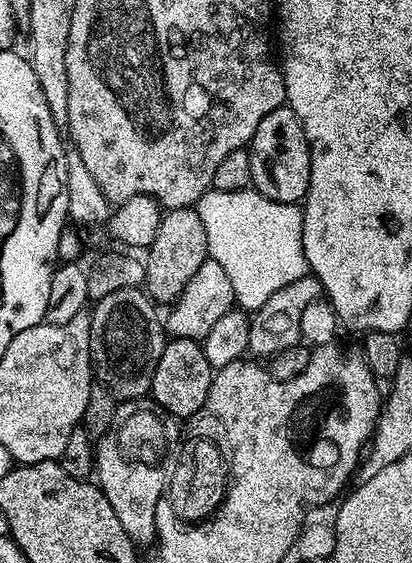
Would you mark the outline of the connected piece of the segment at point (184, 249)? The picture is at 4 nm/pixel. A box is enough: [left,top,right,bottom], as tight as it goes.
[143,207,209,306]

